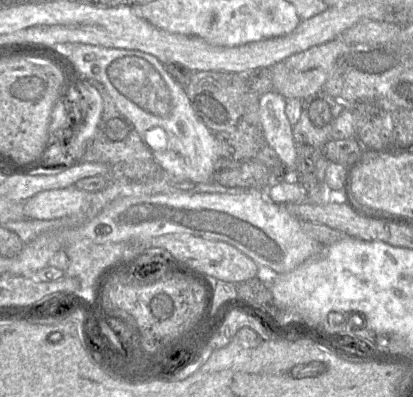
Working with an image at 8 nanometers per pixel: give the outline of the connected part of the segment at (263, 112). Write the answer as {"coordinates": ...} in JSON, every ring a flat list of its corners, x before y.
{"coordinates":[[272,90,259,97,260,131,263,142,272,148,295,180,297,144,285,113,286,99]]}

